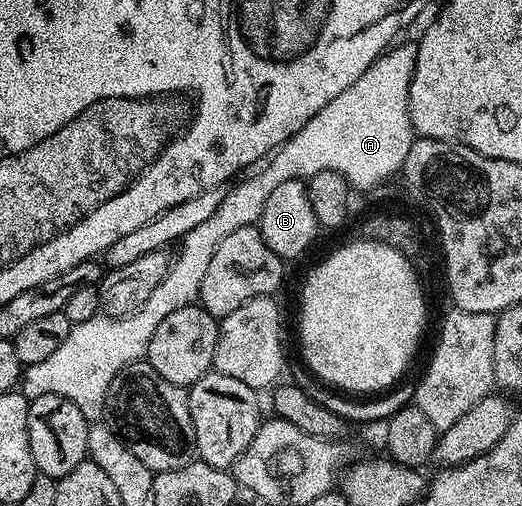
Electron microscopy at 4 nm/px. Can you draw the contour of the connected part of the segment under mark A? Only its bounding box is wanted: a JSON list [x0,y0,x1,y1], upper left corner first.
[19,43,416,423]

